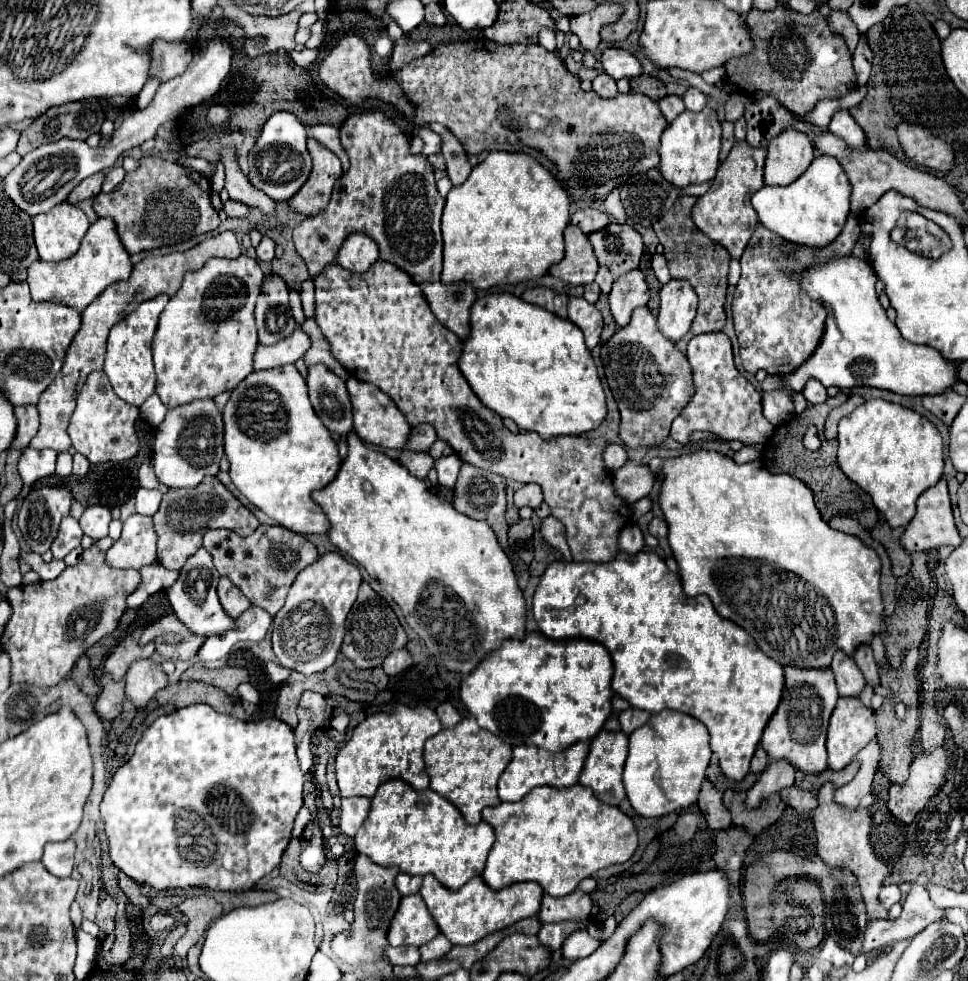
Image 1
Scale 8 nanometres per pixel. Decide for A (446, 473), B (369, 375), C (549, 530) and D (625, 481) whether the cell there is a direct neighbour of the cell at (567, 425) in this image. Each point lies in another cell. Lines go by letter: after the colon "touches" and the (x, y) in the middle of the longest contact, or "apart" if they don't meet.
A: apart
B: touches (470, 385)
C: apart
D: apart

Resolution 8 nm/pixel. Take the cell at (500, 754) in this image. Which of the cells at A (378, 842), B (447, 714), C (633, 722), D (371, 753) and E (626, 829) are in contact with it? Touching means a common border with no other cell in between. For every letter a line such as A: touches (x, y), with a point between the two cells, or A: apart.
A: touches (454, 806)
B: touches (454, 725)
C: apart
D: touches (423, 756)
E: touches (488, 806)

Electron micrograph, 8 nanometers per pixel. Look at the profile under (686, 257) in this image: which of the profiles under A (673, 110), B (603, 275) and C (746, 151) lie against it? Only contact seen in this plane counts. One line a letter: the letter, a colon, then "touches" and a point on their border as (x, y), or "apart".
A: apart
B: apart
C: touches (707, 234)

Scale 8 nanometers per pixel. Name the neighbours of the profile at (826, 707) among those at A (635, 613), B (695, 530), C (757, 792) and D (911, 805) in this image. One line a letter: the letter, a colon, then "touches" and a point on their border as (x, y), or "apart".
A: touches (776, 707)
B: touches (806, 667)
C: touches (785, 761)
D: apart

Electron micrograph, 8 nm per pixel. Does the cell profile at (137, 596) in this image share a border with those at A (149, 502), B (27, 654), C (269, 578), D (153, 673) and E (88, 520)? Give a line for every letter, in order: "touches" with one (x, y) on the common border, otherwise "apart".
A: apart
B: touches (133, 590)
C: apart
D: apart
E: apart

